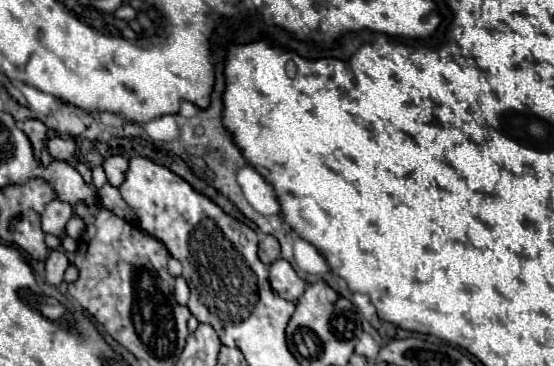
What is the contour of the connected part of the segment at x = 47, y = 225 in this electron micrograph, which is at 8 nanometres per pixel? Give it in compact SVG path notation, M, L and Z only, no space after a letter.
M53 199L43 215L41 215L41 225L43 225L43 231L45 233L51 233L51 235L61 235L67 221L73 217L73 207L61 199Z

